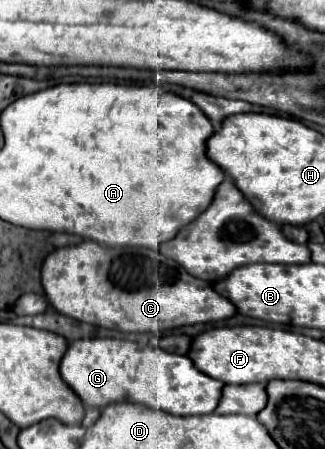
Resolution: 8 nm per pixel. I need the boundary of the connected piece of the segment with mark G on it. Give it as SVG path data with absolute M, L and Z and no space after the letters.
M85 338L73 340L61 360L61 378L85 406L107 406L111 402L137 402L175 416L211 414L221 398L223 382L199 372L187 356L161 348L139 348L129 340Z

